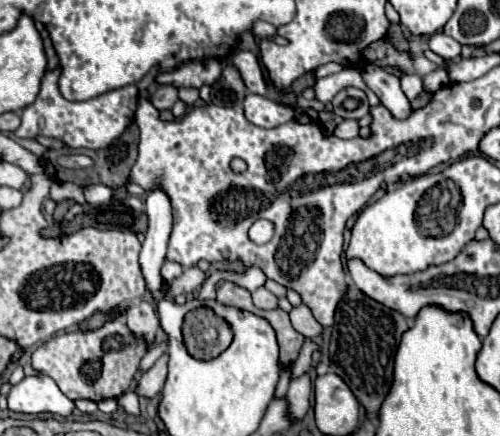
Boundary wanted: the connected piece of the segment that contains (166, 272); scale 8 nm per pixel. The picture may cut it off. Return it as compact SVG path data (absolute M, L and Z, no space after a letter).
M165 261L163 263L163 267L161 267L161 277L169 283L169 281L173 281L175 277L179 277L183 273L183 267L179 265L179 263L173 263L173 261Z

